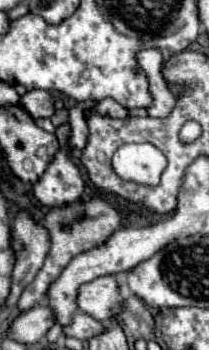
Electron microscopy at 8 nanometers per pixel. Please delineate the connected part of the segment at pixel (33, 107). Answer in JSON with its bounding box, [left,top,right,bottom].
[20,89,54,119]

